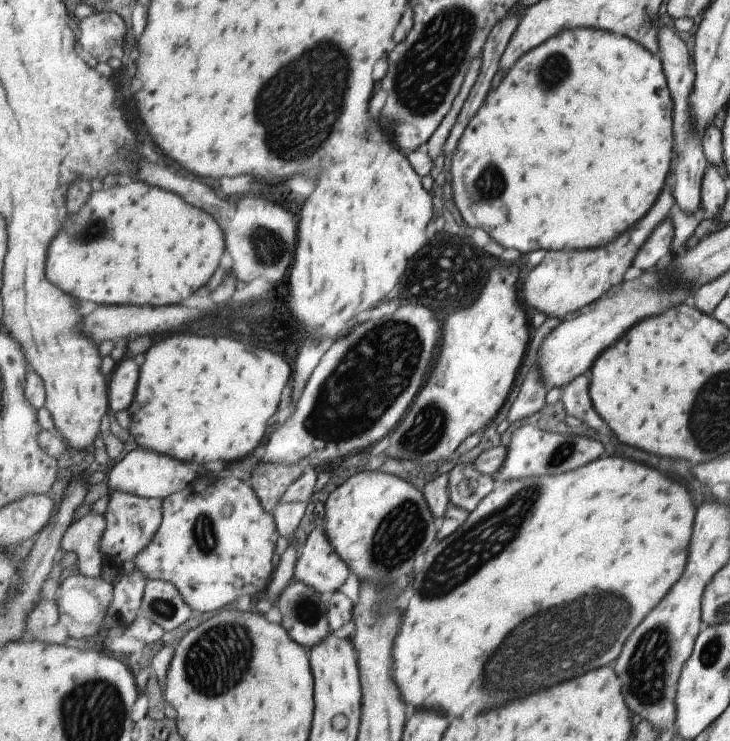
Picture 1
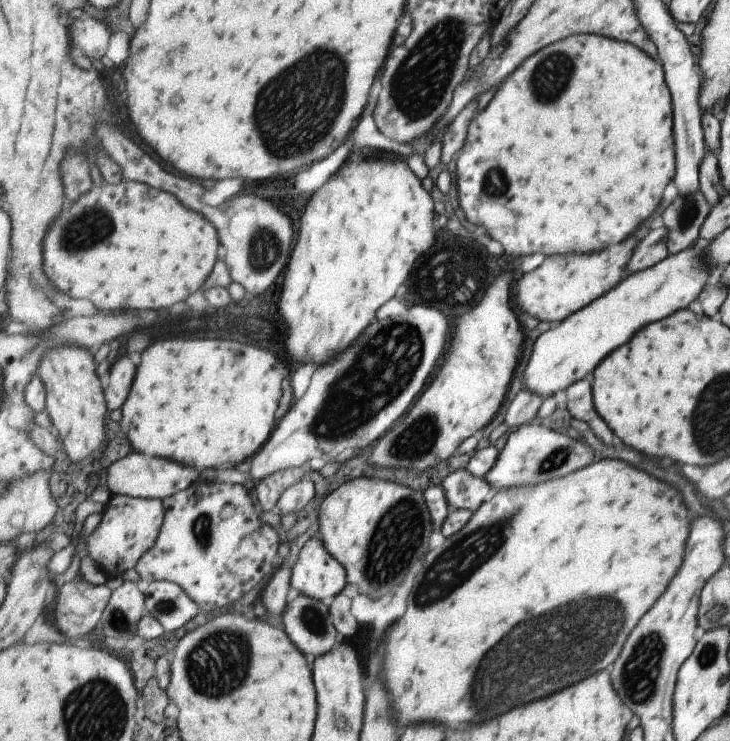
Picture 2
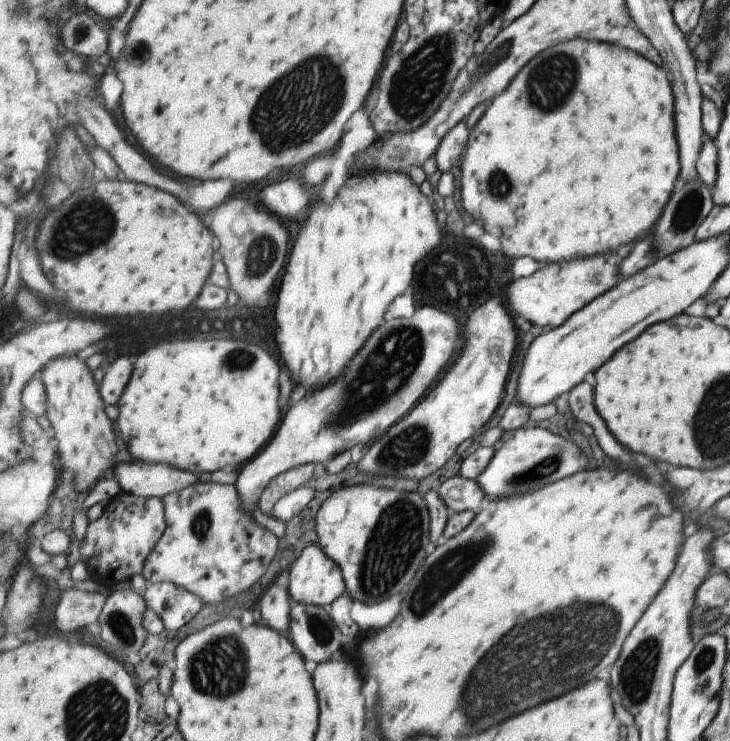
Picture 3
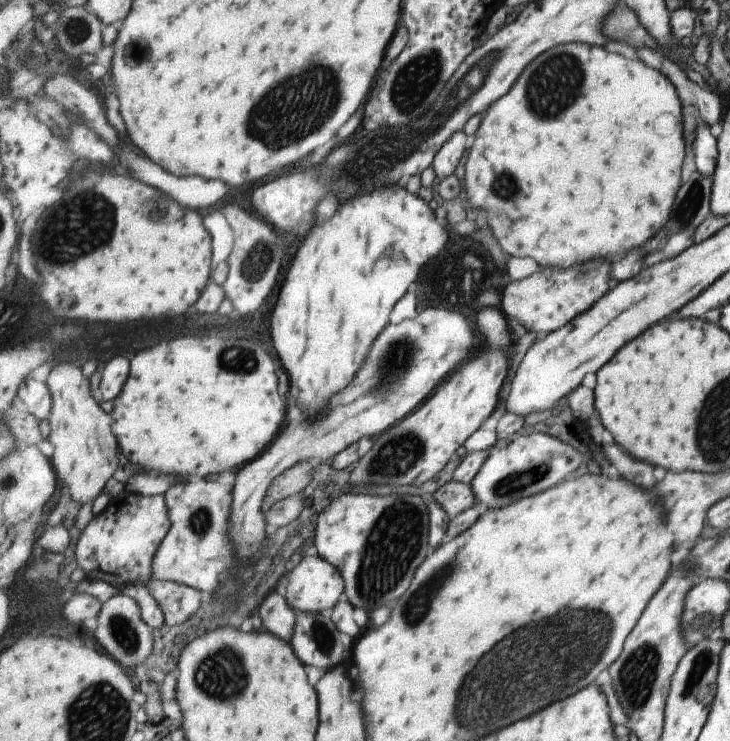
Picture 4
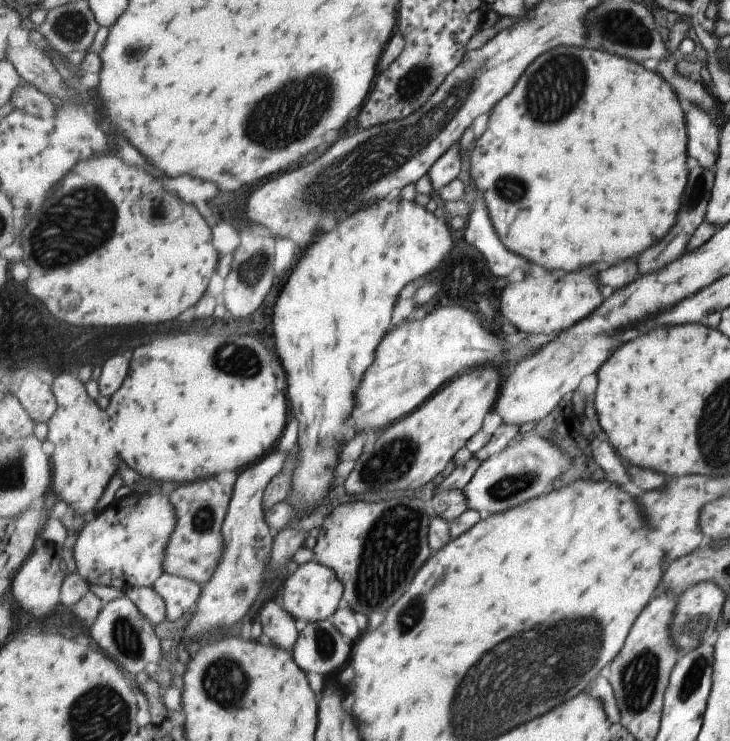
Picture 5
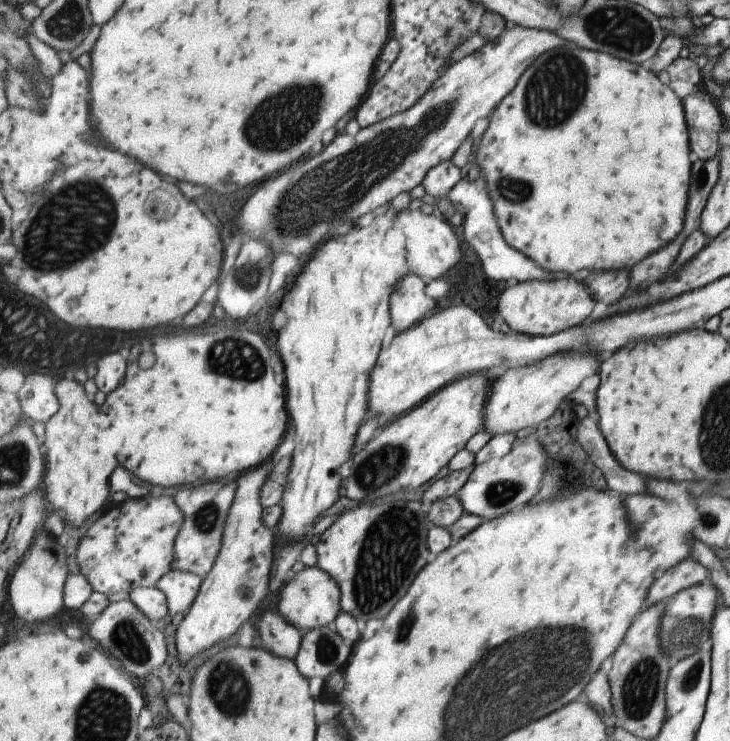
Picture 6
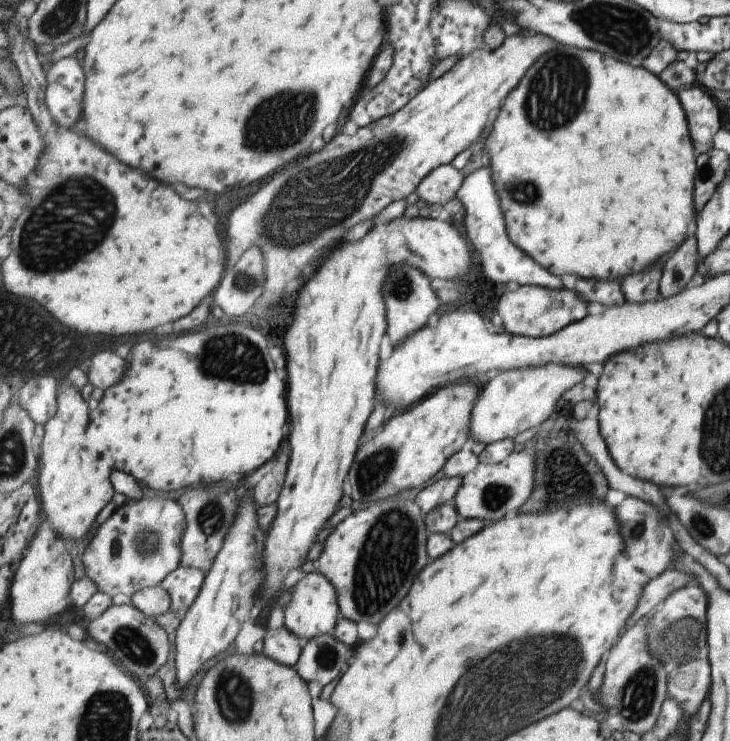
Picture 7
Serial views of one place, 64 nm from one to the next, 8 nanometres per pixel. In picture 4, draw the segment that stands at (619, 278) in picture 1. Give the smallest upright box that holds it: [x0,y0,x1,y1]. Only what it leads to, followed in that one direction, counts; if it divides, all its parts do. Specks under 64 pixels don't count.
[503,260,609,334]

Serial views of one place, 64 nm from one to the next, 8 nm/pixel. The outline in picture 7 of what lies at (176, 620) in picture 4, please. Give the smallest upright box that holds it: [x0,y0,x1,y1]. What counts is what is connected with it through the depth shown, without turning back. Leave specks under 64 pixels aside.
[161,566,206,614]

